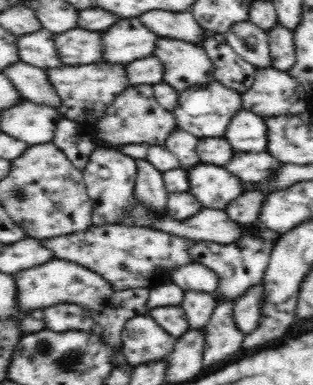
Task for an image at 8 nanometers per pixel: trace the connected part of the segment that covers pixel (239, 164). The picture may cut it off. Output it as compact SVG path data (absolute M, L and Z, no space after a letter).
M260 152L260 154L234 154L234 158L226 164L226 170L230 174L238 176L242 182L262 182L268 178L268 170L274 172L280 166L278 160L274 160L270 154Z

